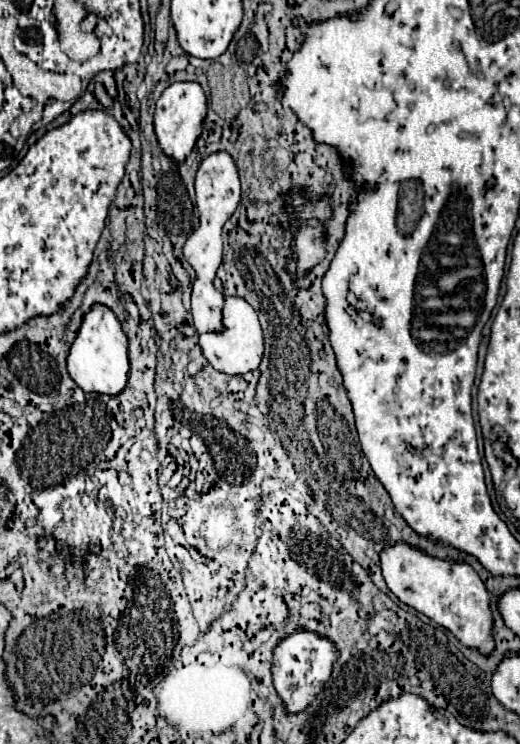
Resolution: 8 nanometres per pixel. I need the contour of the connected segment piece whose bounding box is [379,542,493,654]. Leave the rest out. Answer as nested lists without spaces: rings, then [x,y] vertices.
[[[397,542],[393,546],[383,548],[379,558],[383,578],[389,590],[401,602],[451,630],[465,646],[477,648],[483,654],[489,654],[493,650],[493,618],[489,608],[489,592],[485,590],[477,572],[467,562],[449,562],[443,558],[433,558],[405,542]]]

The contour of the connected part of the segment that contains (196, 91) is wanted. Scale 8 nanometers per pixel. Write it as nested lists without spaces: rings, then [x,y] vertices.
[[[195,82],[171,84],[161,94],[161,98],[157,100],[157,108],[155,108],[155,134],[157,134],[161,150],[175,160],[185,160],[189,152],[193,150],[195,140],[199,138],[199,128],[201,128],[205,112],[207,112],[207,98],[199,84]]]

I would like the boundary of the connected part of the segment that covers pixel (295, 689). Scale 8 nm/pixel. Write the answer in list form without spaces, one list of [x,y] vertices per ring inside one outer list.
[[[297,630],[279,640],[279,644],[273,648],[271,674],[273,674],[273,686],[289,714],[299,714],[307,710],[311,702],[319,696],[319,692],[325,690],[327,680],[331,678],[331,672],[337,664],[337,658],[339,658],[339,650],[333,644],[333,640],[317,632]]]

